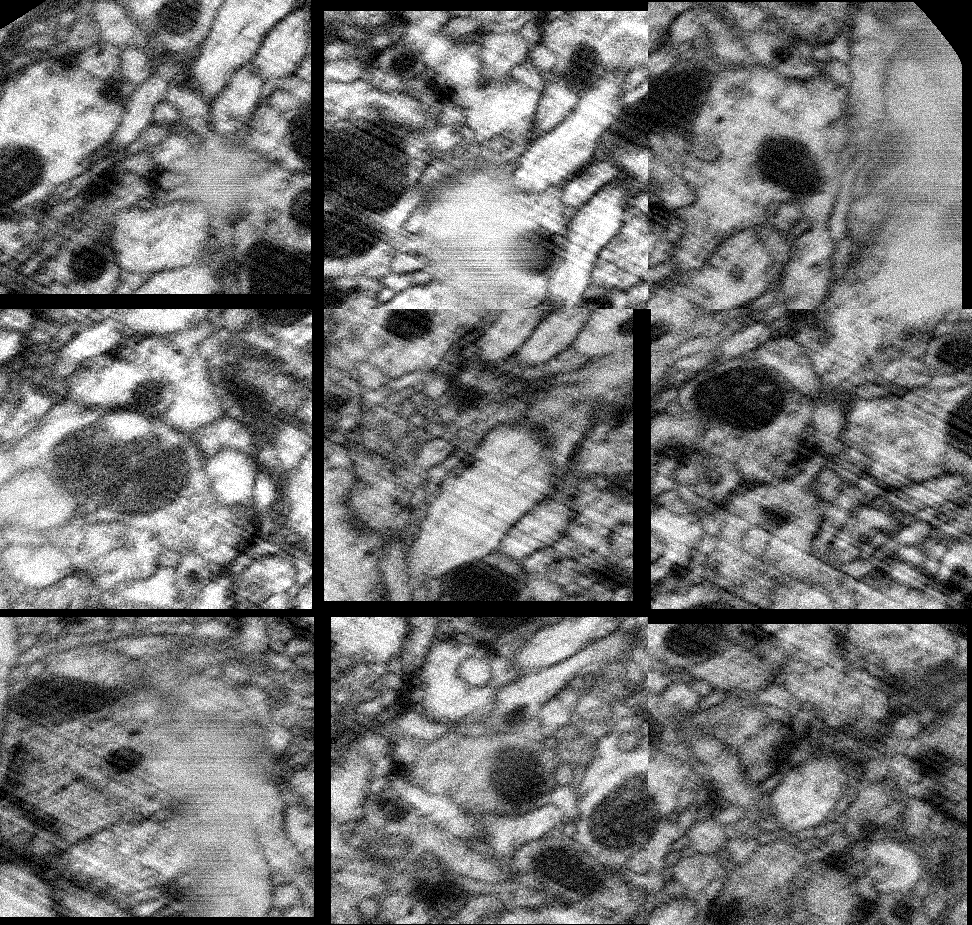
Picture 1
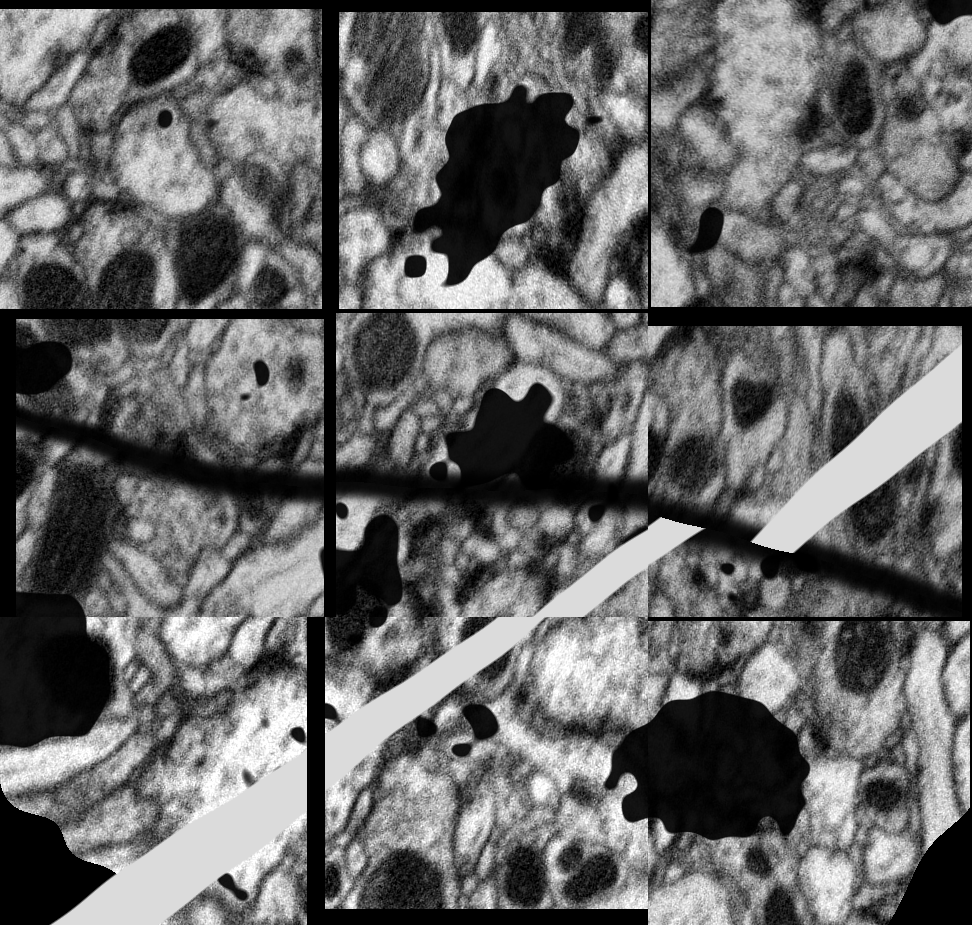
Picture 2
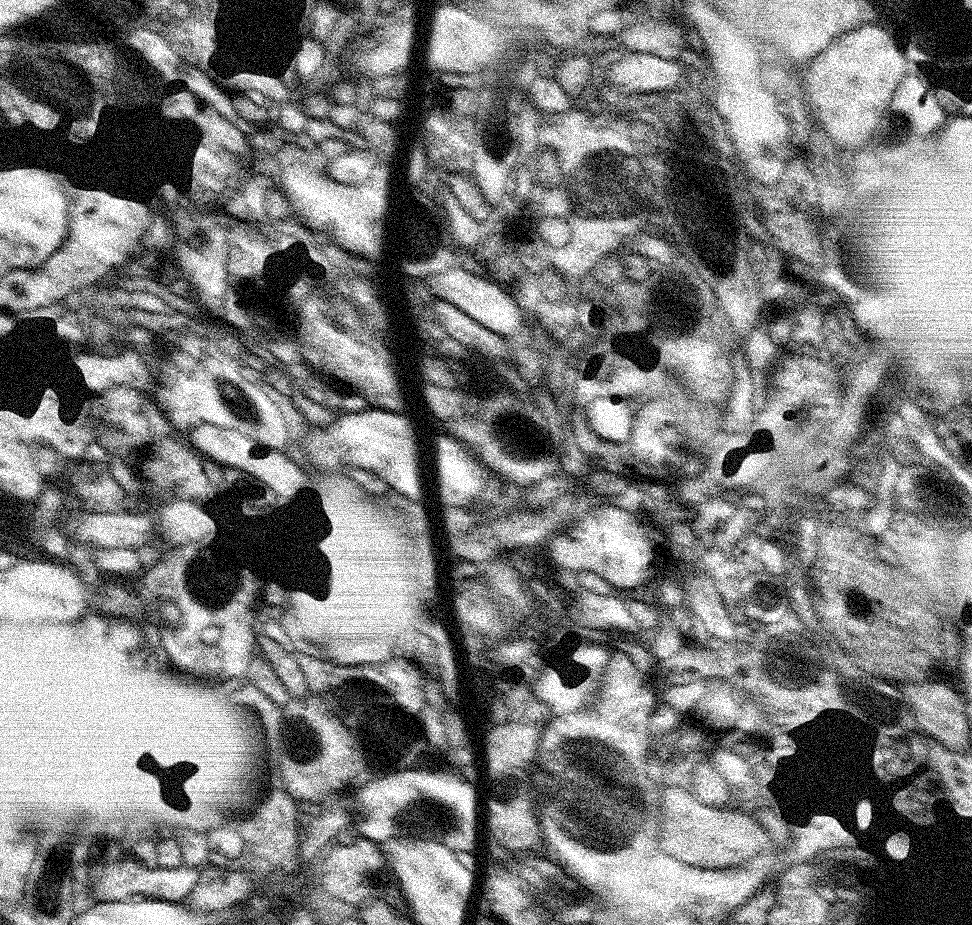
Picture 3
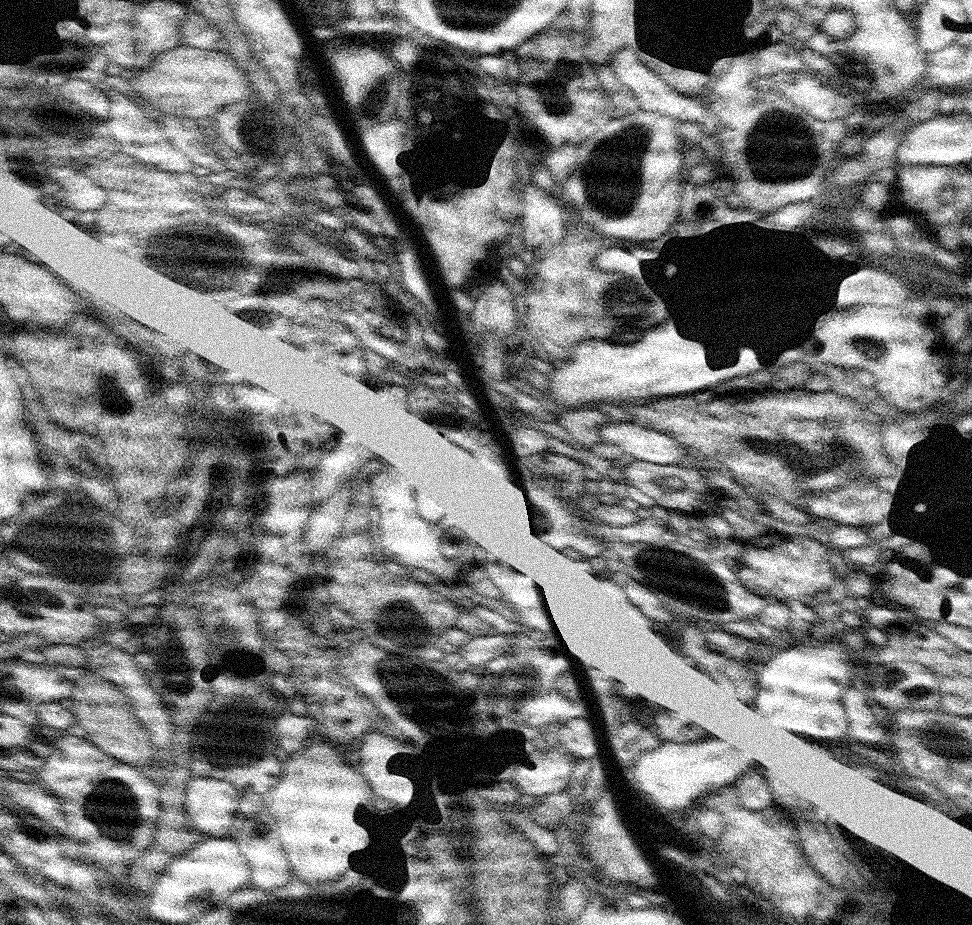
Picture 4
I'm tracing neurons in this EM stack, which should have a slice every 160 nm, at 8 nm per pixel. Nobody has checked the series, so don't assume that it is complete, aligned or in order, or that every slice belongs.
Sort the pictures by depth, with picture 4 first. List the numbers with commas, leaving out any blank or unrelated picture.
4, 3, 1, 2

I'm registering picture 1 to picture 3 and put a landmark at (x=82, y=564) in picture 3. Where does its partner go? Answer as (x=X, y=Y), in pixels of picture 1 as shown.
(x=605, y=141)

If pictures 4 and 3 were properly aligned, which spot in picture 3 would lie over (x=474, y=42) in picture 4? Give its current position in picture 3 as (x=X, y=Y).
(x=455, y=785)

